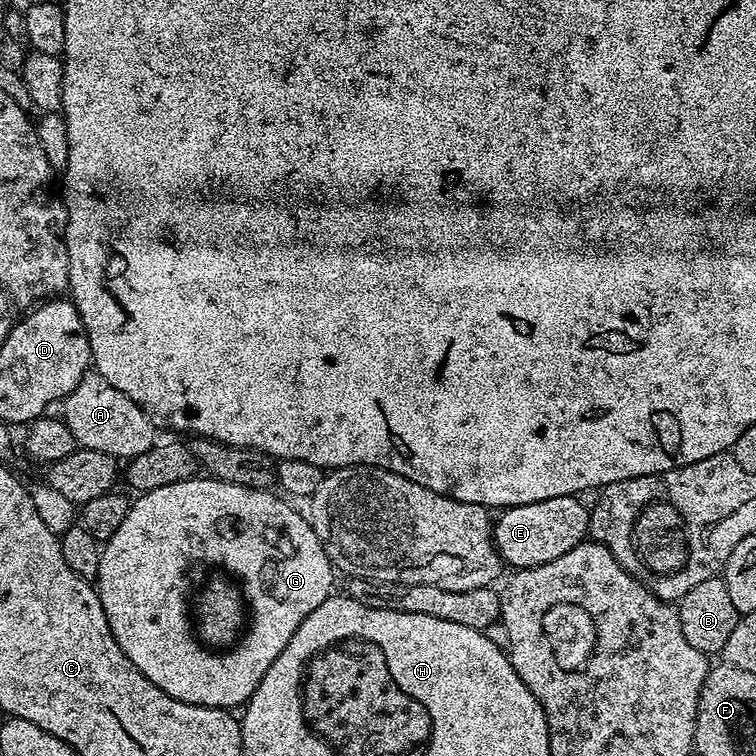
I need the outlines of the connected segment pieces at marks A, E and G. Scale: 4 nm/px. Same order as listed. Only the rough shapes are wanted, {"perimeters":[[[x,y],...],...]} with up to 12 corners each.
{"perimeters":[[[95,370],[64,397],[79,447],[127,462],[158,443],[153,417]],[[583,499],[503,509],[494,520],[513,569],[562,558],[589,535]],[[137,495],[94,587],[126,658],[236,710],[333,595],[307,515]]]}

